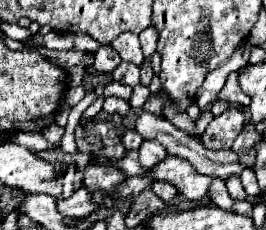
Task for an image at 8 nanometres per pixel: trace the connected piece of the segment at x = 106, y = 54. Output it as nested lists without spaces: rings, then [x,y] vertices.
[[[110,44],[100,46],[96,50],[96,54],[94,54],[94,66],[96,66],[96,70],[110,74],[110,72],[114,72],[114,68],[118,64],[120,64],[120,54]]]

